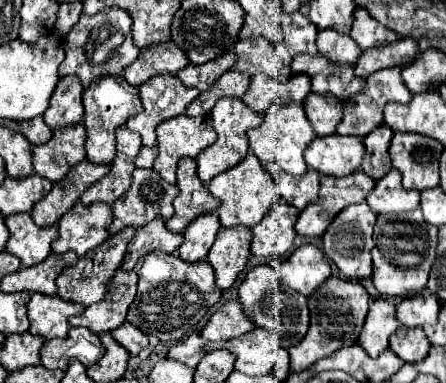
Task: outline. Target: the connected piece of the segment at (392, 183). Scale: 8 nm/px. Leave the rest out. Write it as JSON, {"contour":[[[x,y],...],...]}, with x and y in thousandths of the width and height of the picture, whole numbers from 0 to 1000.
{"contour":[[[877,439],[854,470],[845,470],[836,501],[823,517],[823,533],[845,559],[922,554],[939,538],[939,501],[904,491],[899,454]]]}

